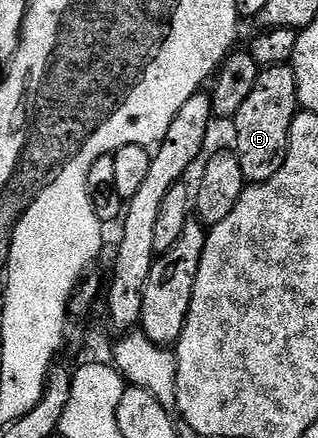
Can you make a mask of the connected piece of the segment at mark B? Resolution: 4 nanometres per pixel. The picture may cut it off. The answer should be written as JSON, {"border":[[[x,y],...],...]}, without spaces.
{"border":[[[278,64],[275,68],[264,68],[257,78],[257,86],[241,110],[233,117],[235,145],[233,151],[241,162],[241,174],[248,185],[264,184],[281,170],[289,146],[289,134],[300,111],[297,82],[294,68]]]}

